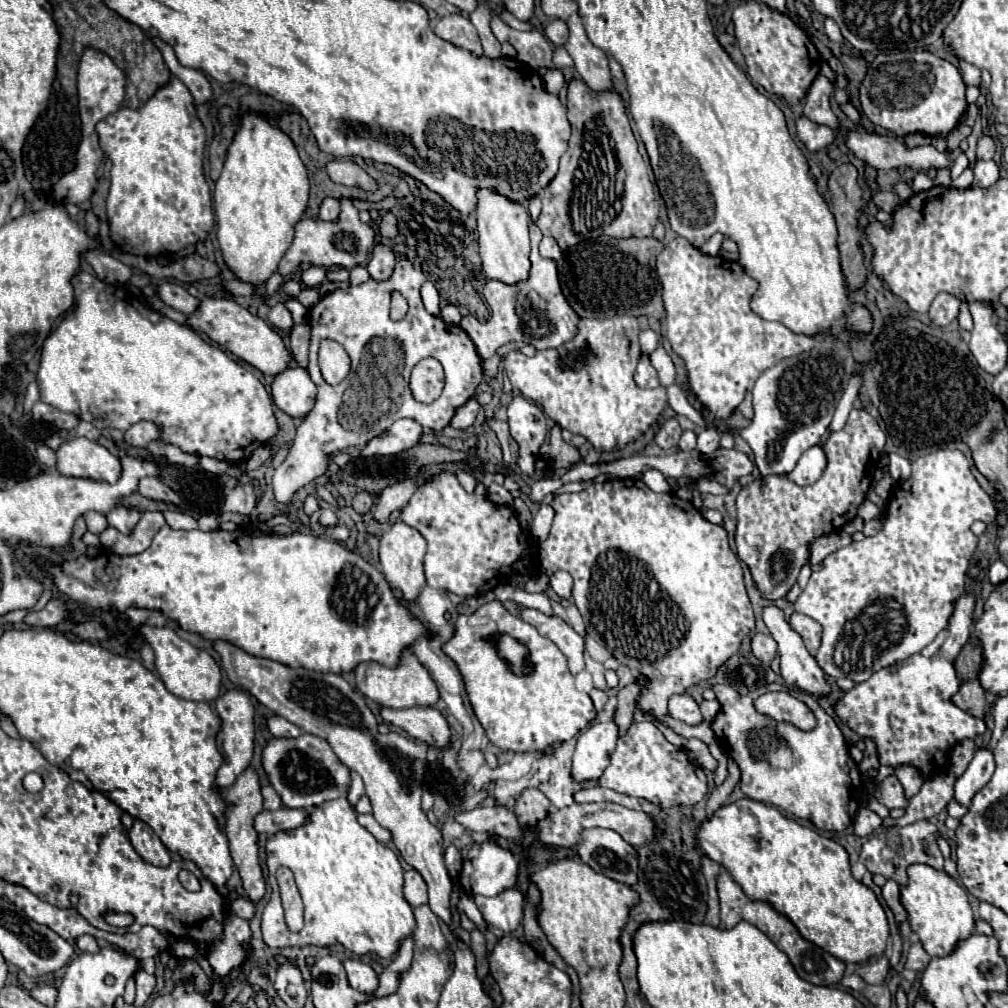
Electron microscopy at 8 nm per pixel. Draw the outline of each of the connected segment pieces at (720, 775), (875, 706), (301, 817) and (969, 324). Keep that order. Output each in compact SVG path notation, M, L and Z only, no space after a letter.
M717 743L709 745L709 749L711 749L713 757L717 759L717 769L713 771L713 781L715 781L715 785L719 785L719 781L727 777L727 755L721 751L721 747Z
M965 591L955 601L947 627L925 649L873 673L867 681L845 691L843 697L835 701L833 709L837 717L859 737L875 741L881 765L911 765L923 777L941 775L947 773L951 765L947 755L951 751L949 747L985 733L985 721L967 715L951 701L959 691L953 663L969 639L973 609L975 595L973 591Z
M277 809L277 811L261 811L255 817L255 829L261 835L275 835L279 831L297 829L307 821L309 813L305 809Z
M961 303L957 321L959 321L959 327L961 327L963 331L971 331L971 329L973 329L973 319L971 319L971 313L969 313L969 305L967 305L967 303Z

